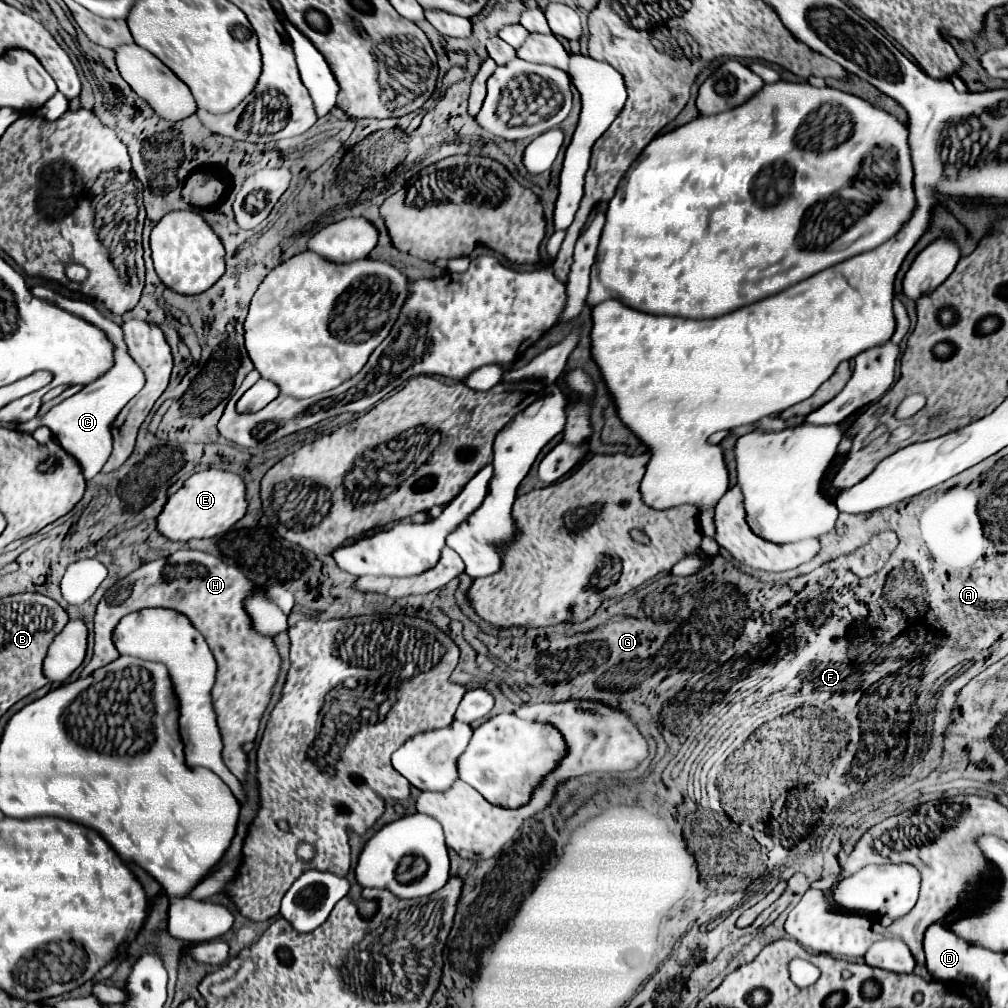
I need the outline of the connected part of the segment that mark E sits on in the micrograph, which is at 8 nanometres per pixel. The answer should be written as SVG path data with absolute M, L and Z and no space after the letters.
M206 469L192 475L184 487L170 495L164 511L158 515L158 531L172 541L190 541L226 533L238 523L248 509L246 483L238 473L222 469Z

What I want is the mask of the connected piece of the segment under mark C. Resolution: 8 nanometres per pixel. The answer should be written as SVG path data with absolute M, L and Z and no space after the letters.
M44 285L34 287L32 293L34 293L34 297L40 297L40 299L44 299L48 303L56 303L60 309L64 309L64 311L68 311L72 315L78 315L80 319L96 325L98 329L102 329L106 333L106 337L110 337L110 341L114 345L114 365L102 377L98 377L96 381L84 385L76 395L72 395L72 397L64 399L62 403L54 405L44 415L36 415L34 419L18 425L18 429L20 431L26 431L26 433L32 433L36 427L46 425L56 435L58 443L70 455L74 455L78 459L78 463L82 465L84 477L86 479L92 479L94 475L100 473L100 469L104 467L104 463L110 457L110 451L112 451L112 431L110 431L110 425L114 423L114 419L118 417L118 413L124 409L124 405L142 391L142 387L146 383L144 381L144 373L138 367L138 363L128 355L126 343L122 339L122 329L116 323L112 323L110 319L106 319L92 305L88 305L84 301L74 301L74 299L62 297L60 293L52 291L50 287L44 287Z

